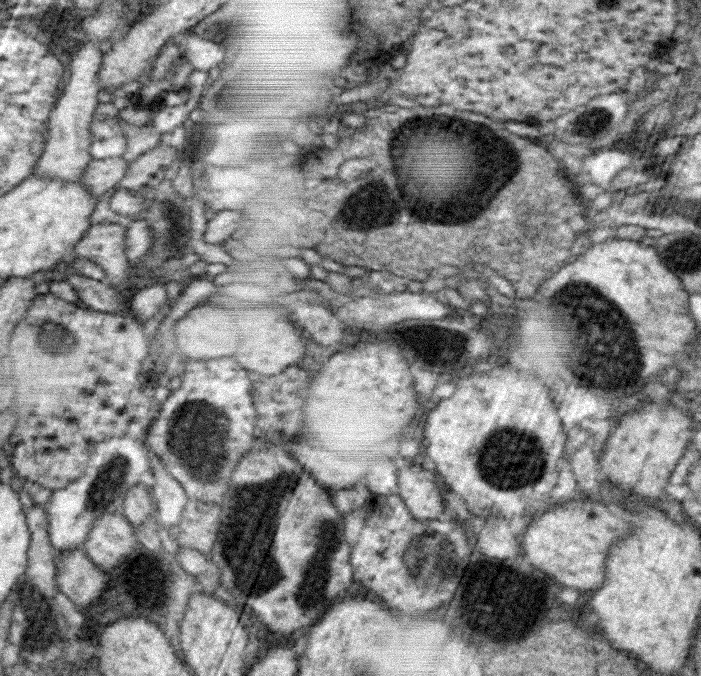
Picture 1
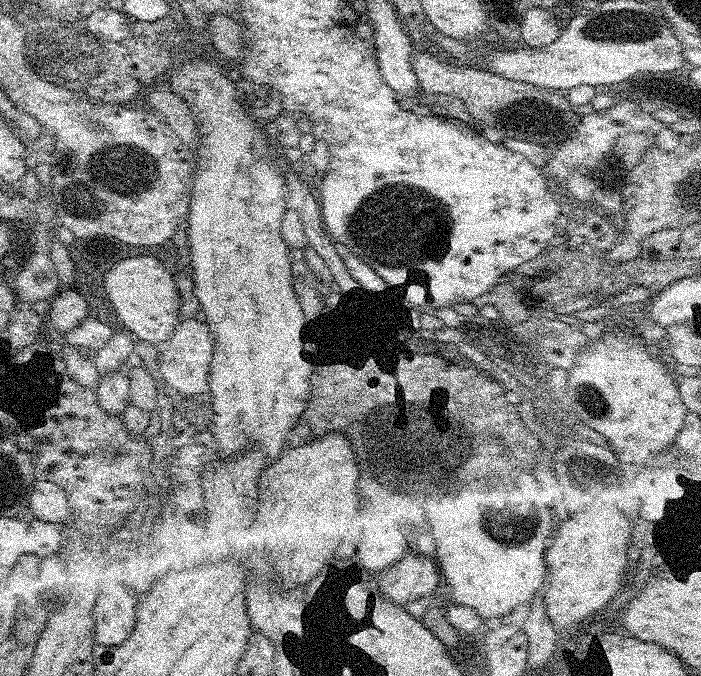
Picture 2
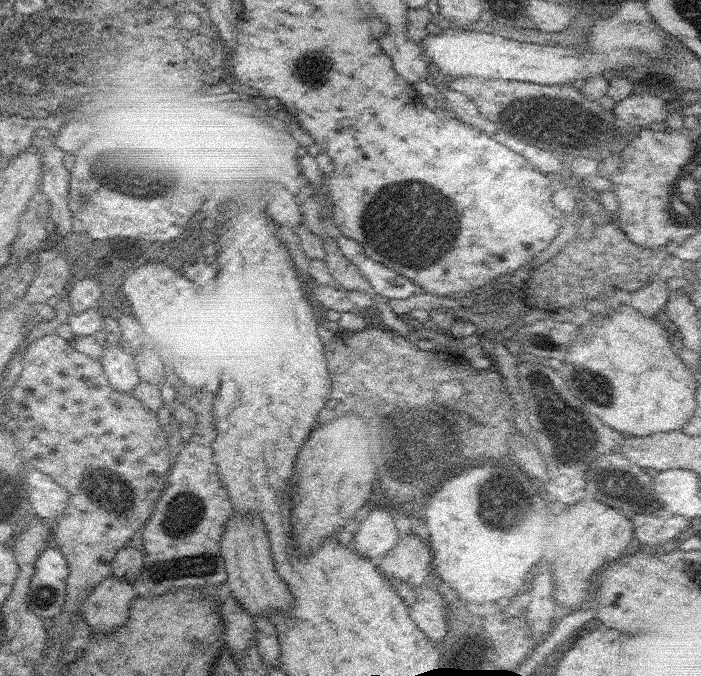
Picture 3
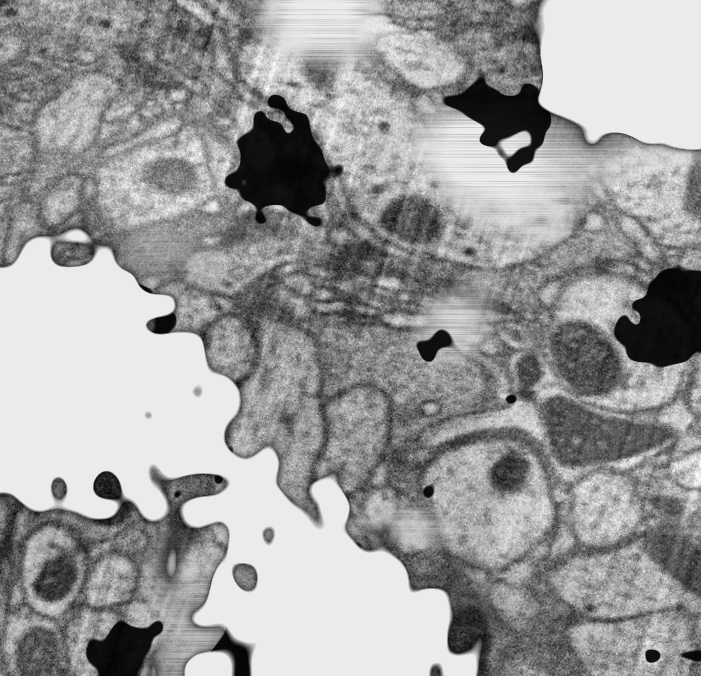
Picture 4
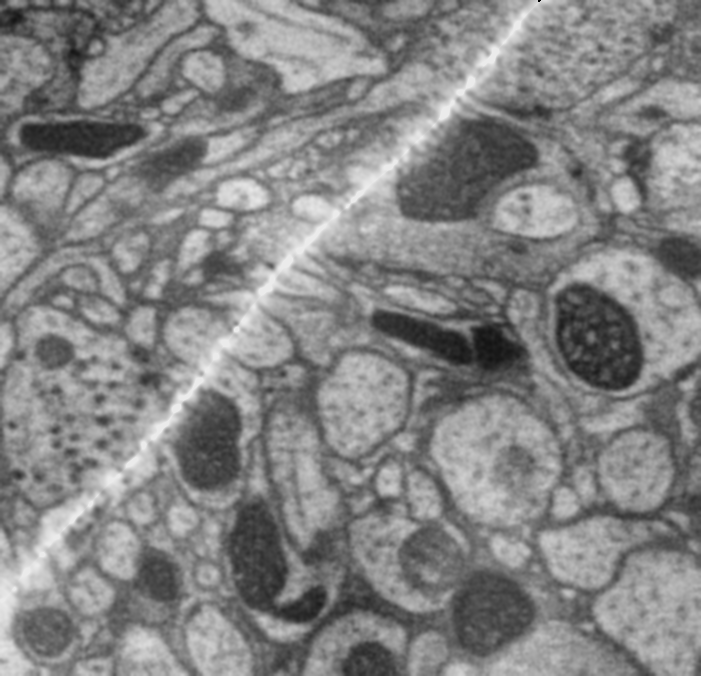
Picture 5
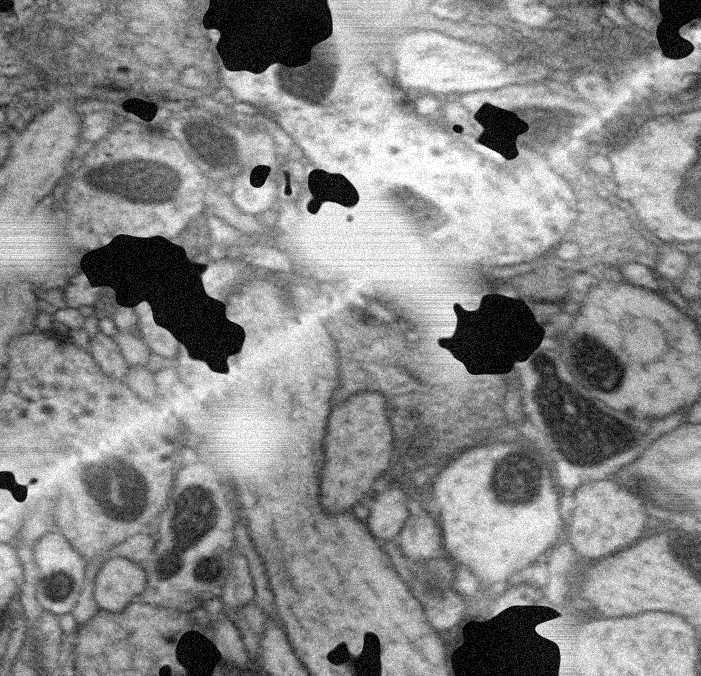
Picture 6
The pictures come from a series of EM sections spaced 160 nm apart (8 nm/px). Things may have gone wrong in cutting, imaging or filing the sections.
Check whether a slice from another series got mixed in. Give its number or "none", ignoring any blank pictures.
none

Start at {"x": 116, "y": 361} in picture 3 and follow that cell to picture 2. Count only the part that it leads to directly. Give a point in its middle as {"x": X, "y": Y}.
{"x": 114, "y": 388}

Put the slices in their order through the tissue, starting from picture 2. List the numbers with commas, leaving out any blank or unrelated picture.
2, 3, 6, 4, 5, 1

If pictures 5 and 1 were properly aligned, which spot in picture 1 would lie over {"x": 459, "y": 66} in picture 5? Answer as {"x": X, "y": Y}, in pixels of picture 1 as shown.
{"x": 463, "y": 57}

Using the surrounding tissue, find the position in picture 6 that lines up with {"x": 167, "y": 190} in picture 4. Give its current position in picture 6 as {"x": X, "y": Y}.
{"x": 158, "y": 197}

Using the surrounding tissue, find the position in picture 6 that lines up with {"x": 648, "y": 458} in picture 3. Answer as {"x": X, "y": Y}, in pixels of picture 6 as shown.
{"x": 657, "y": 451}

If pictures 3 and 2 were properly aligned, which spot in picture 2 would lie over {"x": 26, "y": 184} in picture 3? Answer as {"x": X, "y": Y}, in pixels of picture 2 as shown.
{"x": 17, "y": 185}

